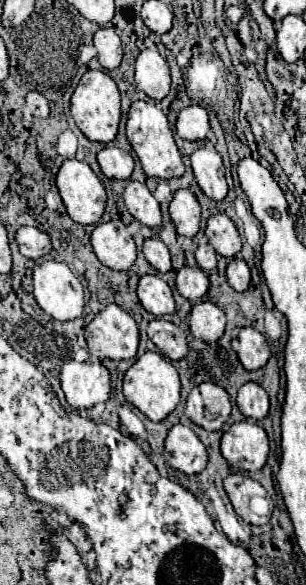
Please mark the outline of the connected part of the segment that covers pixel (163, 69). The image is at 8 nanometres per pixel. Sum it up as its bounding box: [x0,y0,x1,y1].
[135,50,171,100]

